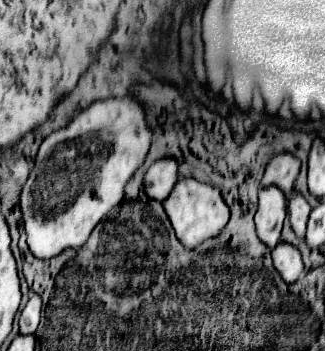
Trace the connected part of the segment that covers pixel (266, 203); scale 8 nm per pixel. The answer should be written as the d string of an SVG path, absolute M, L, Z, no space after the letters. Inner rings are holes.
M260 189L256 211L256 235L266 247L274 249L278 245L284 219L286 219L286 197L282 197L278 189Z

